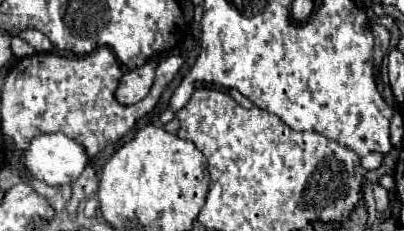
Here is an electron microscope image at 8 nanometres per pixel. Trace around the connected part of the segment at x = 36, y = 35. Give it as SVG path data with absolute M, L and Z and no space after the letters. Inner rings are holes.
M25 29L25 31L21 31L17 37L23 39L23 41L27 41L27 43L29 43L31 47L35 47L35 51L39 51L39 53L49 53L49 51L53 51L51 41L49 41L41 31Z

